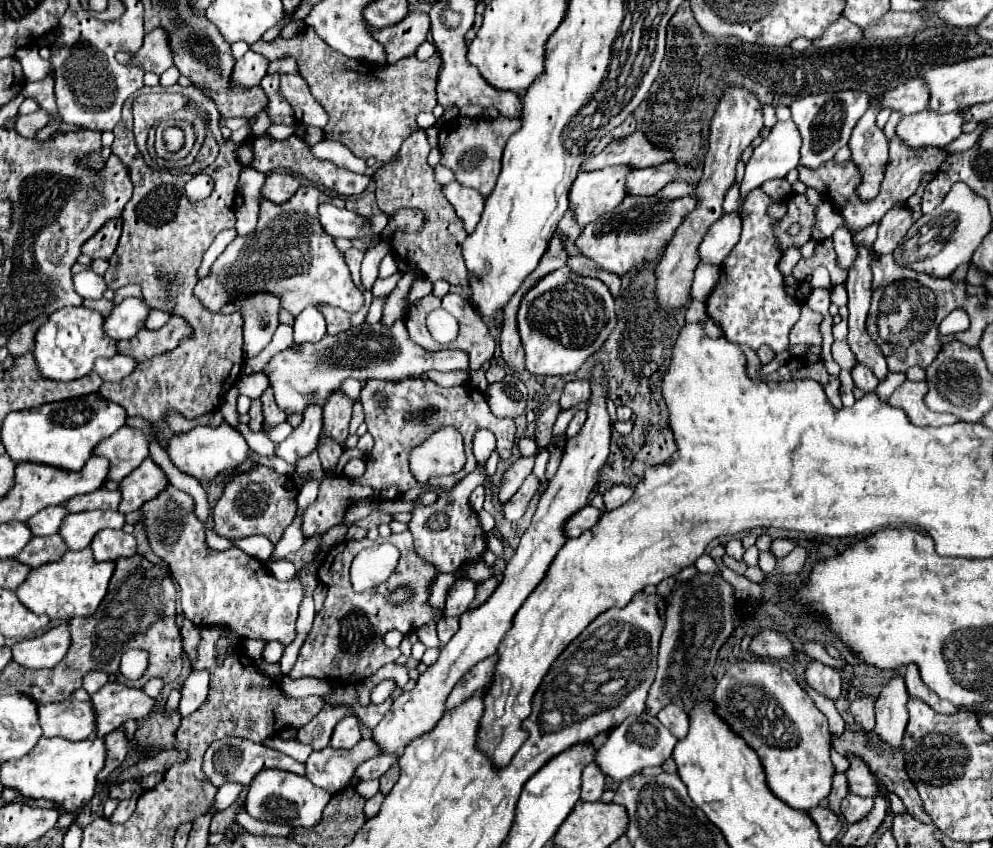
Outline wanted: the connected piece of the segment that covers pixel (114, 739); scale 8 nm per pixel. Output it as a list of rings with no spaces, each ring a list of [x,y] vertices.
[[[116,729],[114,733],[108,733],[104,737],[106,741],[106,749],[108,749],[108,757],[106,757],[106,767],[102,769],[102,773],[98,775],[98,781],[106,779],[126,757],[128,753],[128,747],[130,743],[126,741],[126,735],[124,735],[124,729]]]

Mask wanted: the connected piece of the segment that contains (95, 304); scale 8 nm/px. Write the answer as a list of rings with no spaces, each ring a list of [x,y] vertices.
[[[86,299],[86,301],[84,301],[84,305],[86,305],[86,307],[90,307],[90,309],[94,309],[94,311],[98,311],[98,313],[102,313],[102,315],[106,315],[106,313],[114,307],[114,303],[112,303],[112,301],[108,301],[108,299],[98,299],[98,301]]]

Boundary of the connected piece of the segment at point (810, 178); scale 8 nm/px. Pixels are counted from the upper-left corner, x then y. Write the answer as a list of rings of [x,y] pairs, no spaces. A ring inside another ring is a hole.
[[[798,167],[800,173],[800,181],[806,183],[806,187],[814,187],[822,193],[822,169],[806,169],[806,167]]]

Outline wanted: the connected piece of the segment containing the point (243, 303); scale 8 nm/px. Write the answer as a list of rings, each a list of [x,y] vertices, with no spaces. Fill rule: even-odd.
[[[254,293],[250,297],[238,297],[230,301],[238,307],[244,319],[244,347],[246,357],[256,357],[270,341],[278,327],[280,301],[274,293]]]

